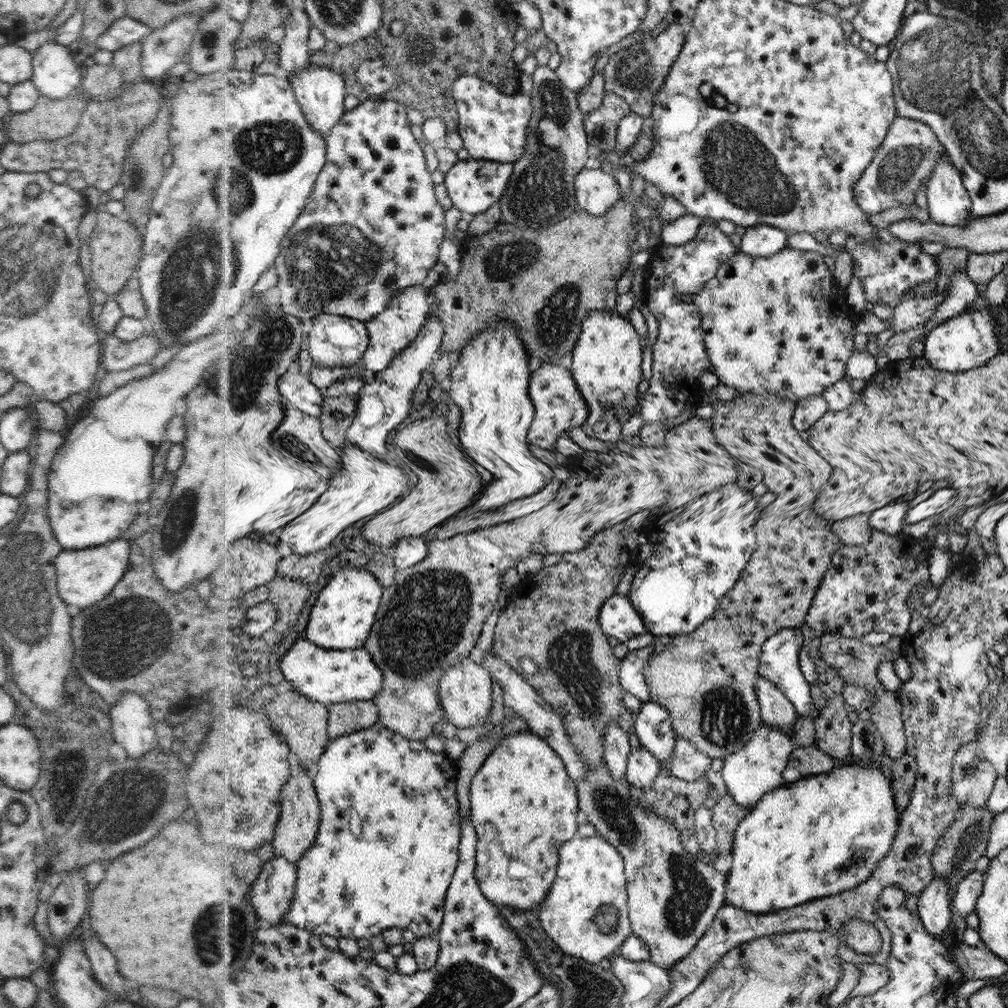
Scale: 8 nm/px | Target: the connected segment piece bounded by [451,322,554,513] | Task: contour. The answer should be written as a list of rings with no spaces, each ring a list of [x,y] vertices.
[[[498,322],[498,324],[490,324],[487,330],[476,334],[464,347],[462,356],[455,361],[456,368],[452,371],[451,380],[451,398],[463,411],[459,430],[463,449],[482,468],[486,468],[493,475],[493,481],[488,484],[488,488],[468,513],[500,507],[516,499],[531,497],[554,479],[552,468],[546,466],[540,458],[536,458],[532,450],[528,450],[528,442],[526,442],[526,432],[530,432],[532,421],[535,420],[535,406],[531,393],[528,393],[530,368],[528,368],[528,350],[524,346],[525,343],[516,326],[508,322]]]

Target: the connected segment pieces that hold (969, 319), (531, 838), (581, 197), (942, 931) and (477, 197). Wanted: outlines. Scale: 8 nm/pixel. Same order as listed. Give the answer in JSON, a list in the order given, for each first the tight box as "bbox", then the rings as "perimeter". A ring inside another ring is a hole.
[{"bbox":[922,309,1002,375],"perimeter":[[[986,309],[986,311],[963,313],[943,322],[928,334],[922,357],[934,369],[944,371],[947,375],[980,368],[990,361],[990,358],[994,358],[1002,352],[998,327],[996,310]]]},{"bbox":[469,731,578,907],"perimeter":[[[530,731],[504,736],[475,775],[469,801],[471,822],[480,834],[480,866],[474,874],[479,887],[497,906],[538,907],[556,879],[560,846],[576,834],[578,796],[561,756]]]},{"bbox":[575,166,621,215],"perimeter":[[[598,166],[584,167],[575,178],[578,208],[592,215],[602,215],[621,198],[614,175]]]},{"bbox":[917,878,951,939],"perimeter":[[[937,878],[919,896],[917,913],[928,933],[936,939],[948,935],[951,926],[951,888],[945,878]]]},{"bbox":[444,158,514,215],"perimeter":[[[469,158],[459,161],[446,174],[444,183],[450,190],[451,206],[455,206],[468,214],[475,215],[484,212],[490,206],[497,204],[507,188],[507,183],[514,175],[514,163],[500,161],[485,161]]]}]

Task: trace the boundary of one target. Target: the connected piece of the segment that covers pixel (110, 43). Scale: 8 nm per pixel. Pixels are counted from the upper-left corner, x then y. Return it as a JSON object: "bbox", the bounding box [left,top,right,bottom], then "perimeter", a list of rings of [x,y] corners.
{"bbox":[96,14,150,52],"perimeter":[[[126,14],[110,24],[110,28],[98,38],[96,46],[116,52],[122,46],[142,42],[148,32],[150,32],[150,27],[142,23],[137,14],[133,17]]]}

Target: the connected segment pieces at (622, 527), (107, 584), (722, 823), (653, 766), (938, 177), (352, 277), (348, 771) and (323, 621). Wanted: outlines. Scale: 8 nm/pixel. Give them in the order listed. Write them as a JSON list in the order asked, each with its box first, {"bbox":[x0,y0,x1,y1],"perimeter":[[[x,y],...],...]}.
[{"bbox":[492,520,638,769],"perimeter":[[[626,520],[600,530],[591,538],[587,550],[564,553],[556,564],[523,577],[522,584],[500,612],[494,629],[492,651],[524,677],[556,714],[560,714],[574,751],[590,769],[603,762],[606,725],[618,723],[620,714],[628,712],[622,702],[621,660],[616,658],[608,636],[599,625],[599,613],[607,598],[616,592],[616,584],[626,566],[630,567],[638,558],[638,542],[638,532]]]},{"bbox":[56,540,130,608],"perimeter":[[[114,540],[104,546],[88,548],[86,550],[86,570],[84,570],[84,550],[62,550],[60,556],[56,558],[58,592],[62,600],[78,608],[86,608],[86,606],[100,602],[116,586],[116,582],[120,582],[128,570],[128,552],[130,552],[128,540]]]},{"bbox":[711,793,751,855],"perimeter":[[[730,793],[718,799],[711,809],[714,829],[716,829],[716,851],[714,855],[724,855],[732,851],[732,840],[736,828],[750,812],[751,808],[742,807],[733,800]]]},{"bbox":[625,745,661,788],"perimeter":[[[640,745],[631,748],[625,778],[631,782],[632,788],[649,788],[661,774],[661,763],[646,747]]]},{"bbox":[926,150,971,226],"perimeter":[[[944,150],[944,157],[940,157],[932,169],[932,177],[928,179],[926,194],[930,222],[939,225],[958,226],[968,214],[971,214],[971,196],[963,185],[963,174],[952,164],[950,156]]]},{"bbox":[276,97,448,322],"perimeter":[[[371,97],[367,101],[360,103],[352,111],[348,111],[340,124],[332,129],[328,136],[328,162],[316,184],[315,193],[304,210],[299,221],[294,225],[290,234],[283,242],[283,251],[280,258],[276,260],[276,271],[278,274],[277,286],[280,286],[282,302],[282,312],[288,312],[300,318],[317,318],[322,313],[340,314],[368,322],[376,318],[380,313],[384,313],[392,305],[393,299],[399,296],[405,289],[416,285],[424,285],[424,282],[431,276],[433,268],[439,264],[440,250],[444,239],[447,238],[448,206],[445,204],[437,190],[437,184],[434,183],[432,172],[428,170],[428,160],[424,148],[420,146],[418,138],[414,136],[412,122],[408,118],[408,112],[402,102],[396,100],[380,99]]]},{"bbox":[286,722,461,939],"perimeter":[[[378,722],[370,729],[332,739],[318,769],[315,780],[323,811],[320,834],[298,863],[296,898],[286,921],[337,939],[370,939],[388,928],[411,930],[418,939],[438,937],[446,919],[450,884],[461,861],[461,766],[445,753],[430,750],[424,741],[412,741]]]},{"bbox":[305,567,386,650],"perimeter":[[[362,567],[342,569],[321,592],[311,612],[305,637],[327,649],[348,650],[364,647],[375,628],[386,590],[374,573]]]}]

